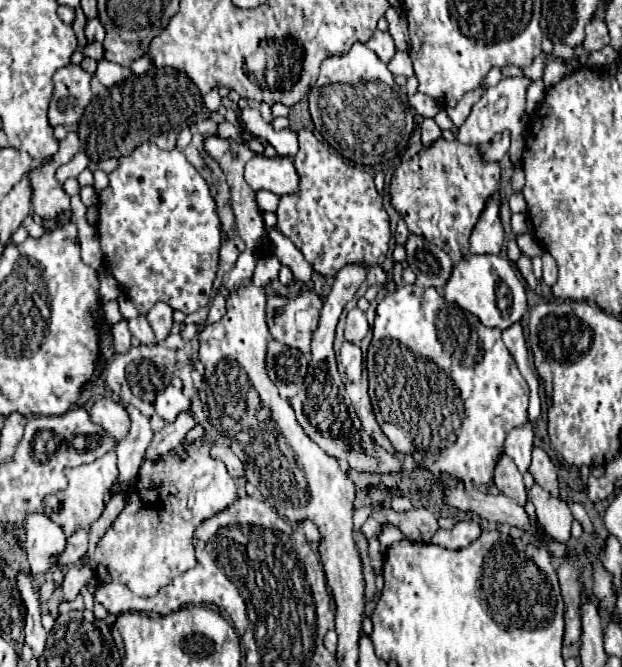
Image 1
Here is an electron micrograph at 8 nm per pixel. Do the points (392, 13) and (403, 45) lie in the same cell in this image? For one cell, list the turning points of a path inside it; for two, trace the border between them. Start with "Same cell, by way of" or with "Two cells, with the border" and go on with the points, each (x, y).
Same cell, by way of (397, 30)

